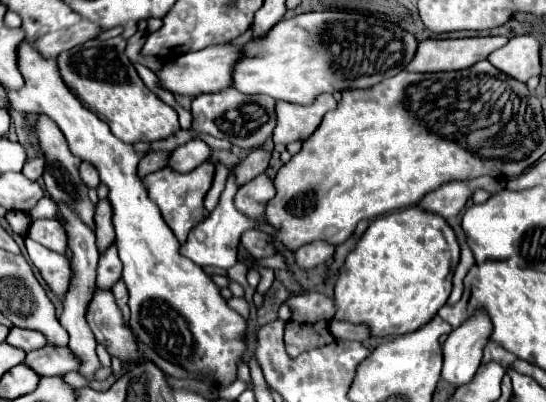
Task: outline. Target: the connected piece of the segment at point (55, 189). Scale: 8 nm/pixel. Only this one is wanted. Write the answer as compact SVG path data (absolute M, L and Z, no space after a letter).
M39 115L37 121L33 123L33 133L35 133L35 139L37 139L43 155L45 155L43 181L45 181L47 193L55 201L65 201L67 205L71 205L71 209L75 209L79 213L79 217L93 229L93 213L95 213L95 207L91 205L91 201L87 197L87 187L83 185L83 181L79 177L79 165L81 165L81 161L69 151L63 133L57 129L57 125L49 117Z

